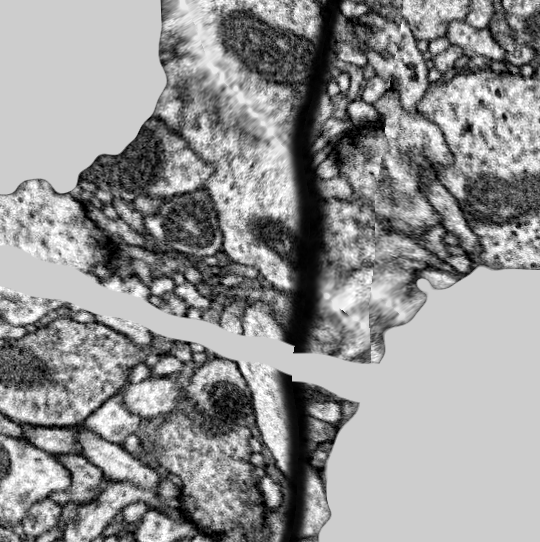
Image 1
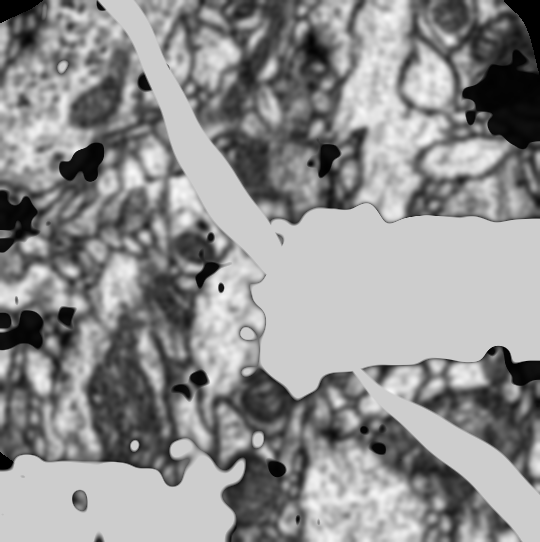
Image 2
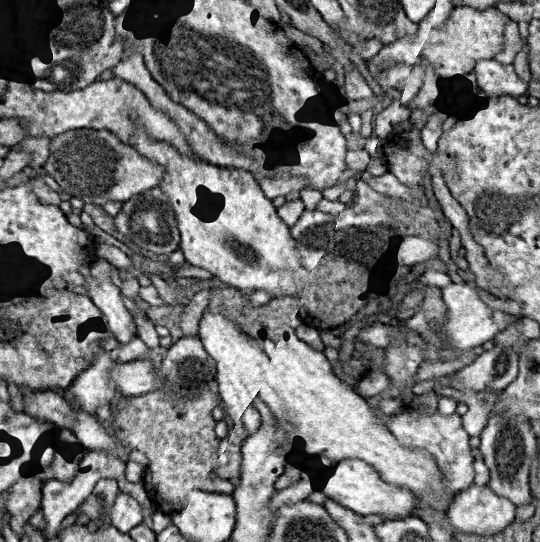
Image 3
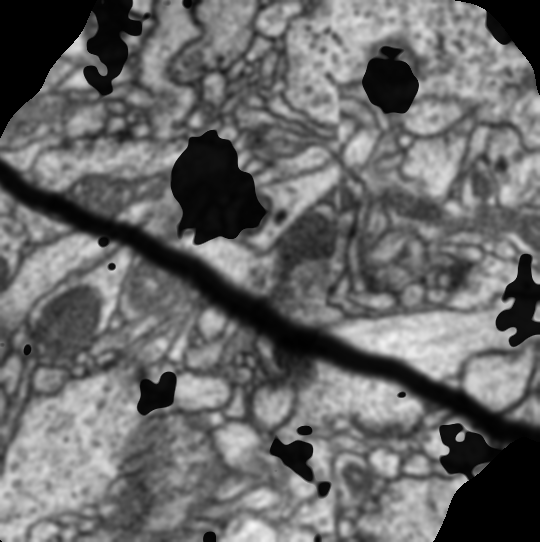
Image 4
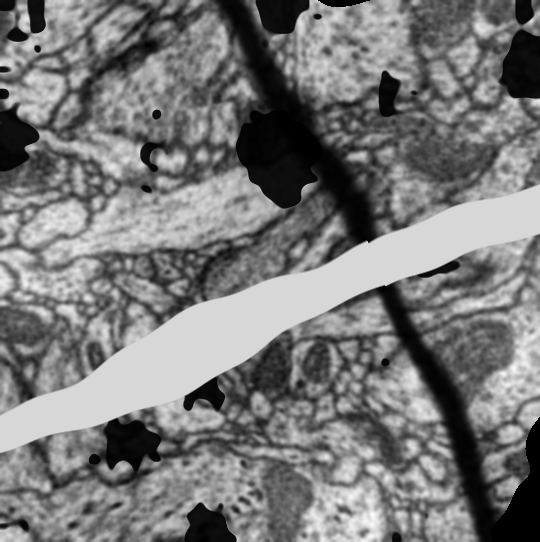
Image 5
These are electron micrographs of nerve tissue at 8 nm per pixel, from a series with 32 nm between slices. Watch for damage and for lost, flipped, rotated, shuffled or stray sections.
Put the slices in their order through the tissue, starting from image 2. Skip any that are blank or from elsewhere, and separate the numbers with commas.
2, 4, 3, 5, 1

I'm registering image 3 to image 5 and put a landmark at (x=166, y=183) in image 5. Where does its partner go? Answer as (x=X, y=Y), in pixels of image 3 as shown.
(x=266, y=418)

